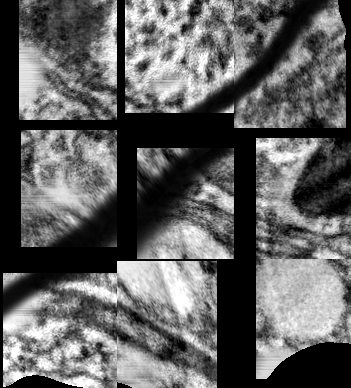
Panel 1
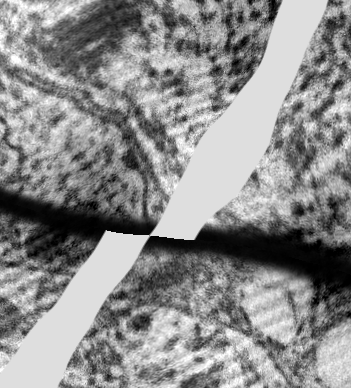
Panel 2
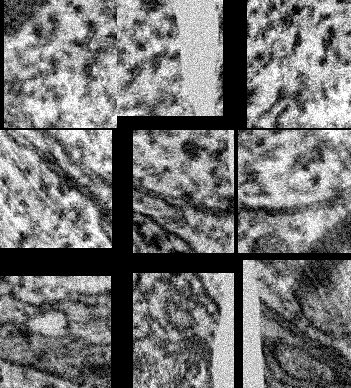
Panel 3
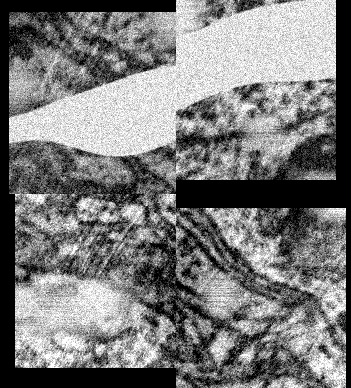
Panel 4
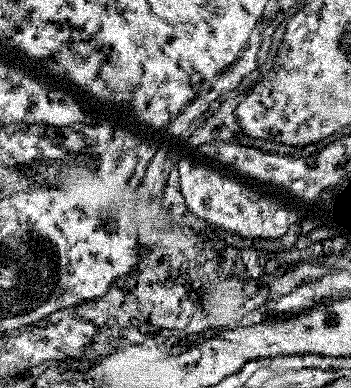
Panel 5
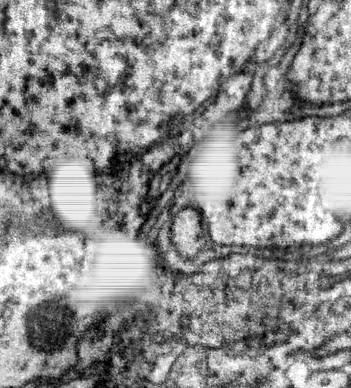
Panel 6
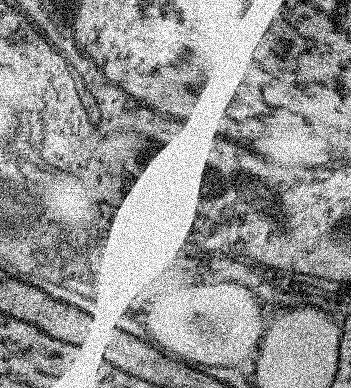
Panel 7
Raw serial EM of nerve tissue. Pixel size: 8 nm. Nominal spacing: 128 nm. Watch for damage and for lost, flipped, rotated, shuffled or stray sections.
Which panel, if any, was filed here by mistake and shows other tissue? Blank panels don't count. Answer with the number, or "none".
none

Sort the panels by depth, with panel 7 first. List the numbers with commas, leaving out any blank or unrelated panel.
7, 1, 2, 3, 4, 6, 5

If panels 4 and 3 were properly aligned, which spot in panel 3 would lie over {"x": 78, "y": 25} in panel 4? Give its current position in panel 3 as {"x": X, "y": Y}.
{"x": 39, "y": 121}

